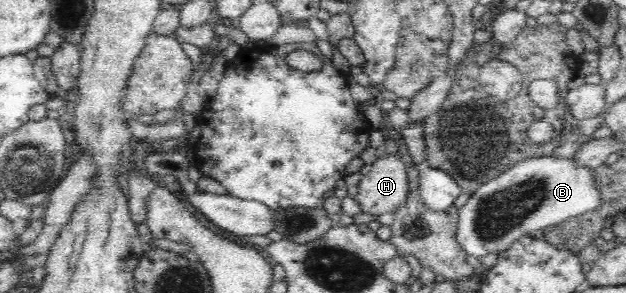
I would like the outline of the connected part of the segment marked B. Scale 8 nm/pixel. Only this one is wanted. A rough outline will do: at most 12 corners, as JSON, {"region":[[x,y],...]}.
{"region":[[530,157],[458,214],[467,255],[598,210],[595,170]]}

